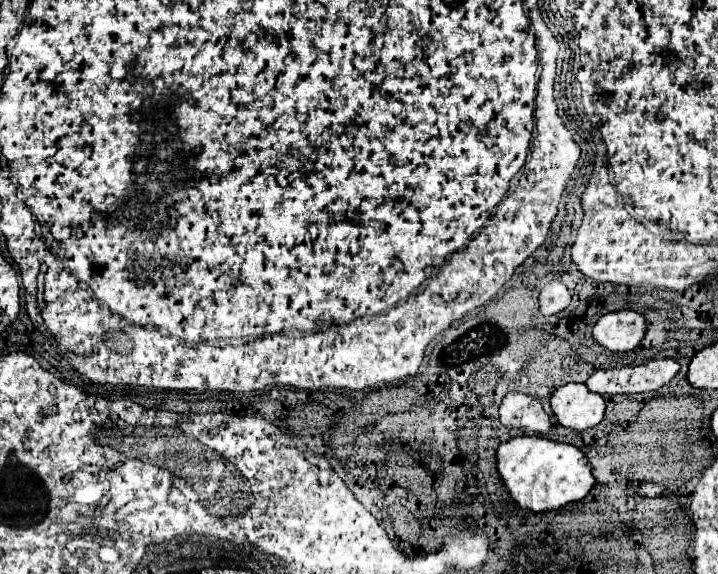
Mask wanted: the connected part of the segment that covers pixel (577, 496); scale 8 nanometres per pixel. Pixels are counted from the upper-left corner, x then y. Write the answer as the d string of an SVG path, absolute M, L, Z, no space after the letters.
M520 436L500 444L498 472L514 502L532 512L556 510L568 502L578 502L596 484L592 466L578 446L554 442L542 436Z

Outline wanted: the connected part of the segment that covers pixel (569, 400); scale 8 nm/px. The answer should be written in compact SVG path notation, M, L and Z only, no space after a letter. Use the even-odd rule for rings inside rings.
M576 382L556 388L550 404L558 424L578 432L596 426L602 420L606 408L606 402L600 394L594 394L586 388L586 384Z

